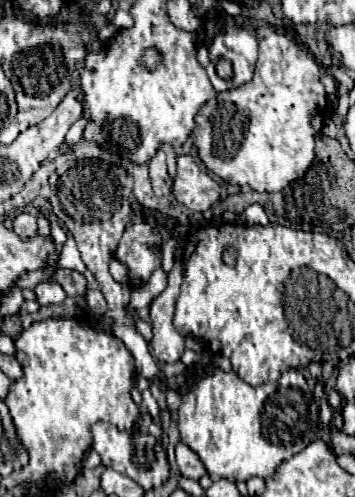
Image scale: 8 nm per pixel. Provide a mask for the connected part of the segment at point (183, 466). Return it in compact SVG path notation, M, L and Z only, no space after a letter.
M182 442L176 446L176 464L178 464L180 474L186 476L186 478L200 480L206 474L206 470L202 468L202 462L198 460L198 456L194 452L190 452L190 448Z

